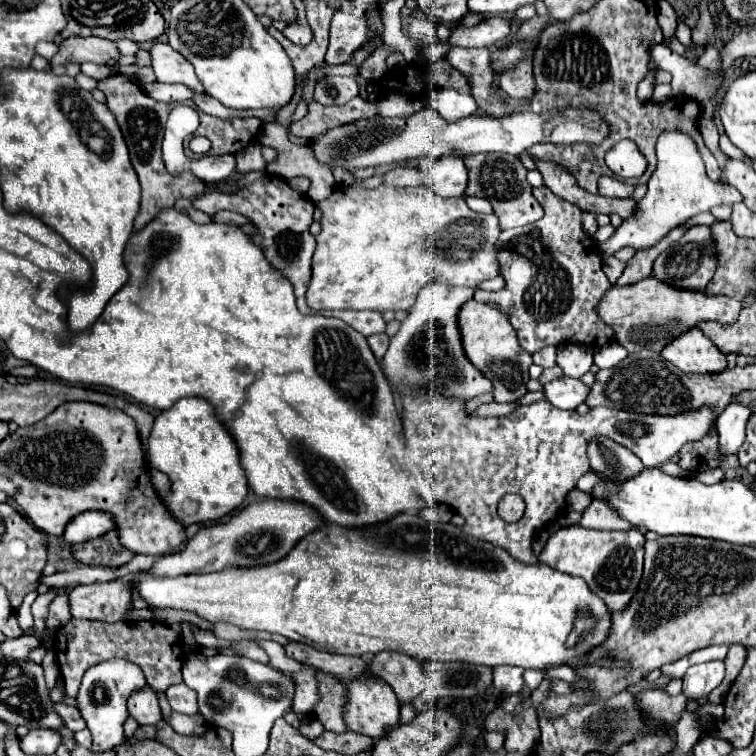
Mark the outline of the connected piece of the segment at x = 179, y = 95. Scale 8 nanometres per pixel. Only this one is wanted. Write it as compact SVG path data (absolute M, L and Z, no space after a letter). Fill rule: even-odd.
M160 82L146 84L144 92L154 100L162 102L184 102L194 96L206 96L202 92L192 92L192 88L184 88L184 84L160 84Z

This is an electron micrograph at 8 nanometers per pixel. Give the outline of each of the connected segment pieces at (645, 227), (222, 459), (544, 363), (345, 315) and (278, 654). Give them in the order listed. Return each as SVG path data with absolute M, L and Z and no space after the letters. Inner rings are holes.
M666 132L658 138L658 170L650 176L647 183L647 193L636 203L634 216L625 220L614 235L602 244L604 258L613 256L624 246L650 248L654 246L666 232L680 226L690 216L710 212L714 206L734 206L742 200L740 192L724 182L712 182L704 170L704 162L698 154L698 150L690 144L690 138L682 132ZM670 152L668 158L664 158ZM654 196L654 198L652 198Z
M196 396L184 398L168 408L168 412L160 412L148 436L148 458L152 468L172 480L172 494L164 504L172 514L176 512L176 518L180 516L180 522L186 526L192 522L204 524L230 514L248 494L248 480L244 480L244 468L240 468L240 452L236 452L228 428L216 420L216 412L212 412L208 400ZM186 500L198 502L196 514L184 514L182 504Z
M548 346L548 348L542 348L540 352L534 352L534 364L542 366L542 368L554 366L556 364L556 348Z
M344 310L344 312L336 312L336 318L344 320L346 324L350 324L354 330L358 330L364 336L372 336L378 332L384 332L386 322L382 320L380 312L372 312L372 310L364 310L364 312L356 312L356 310Z
M259 640L254 642L267 652L269 664L280 671L291 674L293 672L300 672L300 668L308 668L308 670L312 670L314 674L322 674L322 670L312 668L312 666L308 666L308 664L300 664L300 662L286 656L283 647L275 641Z

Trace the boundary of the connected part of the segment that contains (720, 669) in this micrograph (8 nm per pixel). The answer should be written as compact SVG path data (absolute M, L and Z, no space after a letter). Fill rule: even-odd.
M722 660L690 666L682 678L682 682L684 682L682 692L688 700L706 698L716 686L720 686L722 678L724 678L724 662Z

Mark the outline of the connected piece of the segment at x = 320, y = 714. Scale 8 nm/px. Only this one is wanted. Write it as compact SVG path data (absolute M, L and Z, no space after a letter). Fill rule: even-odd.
M318 676L320 684L320 704L314 710L314 716L324 724L326 730L344 732L344 720L342 720L342 706L344 706L344 686L336 682L332 676Z

